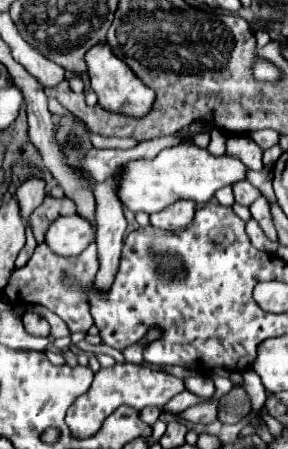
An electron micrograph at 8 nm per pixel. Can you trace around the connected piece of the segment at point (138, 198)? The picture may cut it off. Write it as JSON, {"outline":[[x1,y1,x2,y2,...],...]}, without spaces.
{"outline":[[179,144,177,148,165,148,153,160,133,160,125,166,119,166,121,180,117,180,117,196,131,212,159,212,175,200,187,198,197,204,205,204,213,194,229,184,235,184,245,178,245,166,231,156,213,156,203,148]]}

